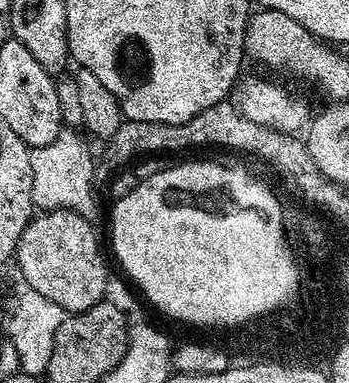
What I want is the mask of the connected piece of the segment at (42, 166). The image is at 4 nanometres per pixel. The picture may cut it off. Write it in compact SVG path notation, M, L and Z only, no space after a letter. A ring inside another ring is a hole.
M75 130L62 131L60 137L56 138L47 146L37 146L30 151L32 160L32 184L31 196L36 209L47 210L74 210L85 218L92 219L97 210L97 204L91 194L95 187L95 158L91 156L91 150L86 142Z

